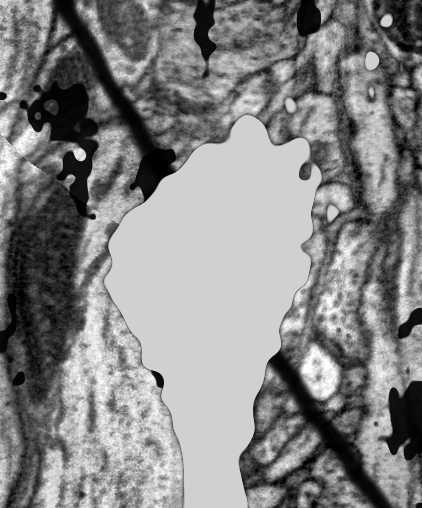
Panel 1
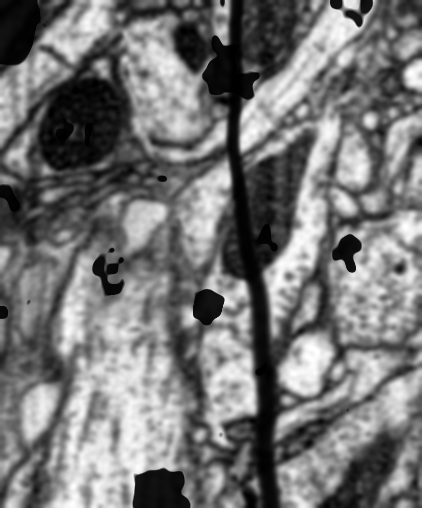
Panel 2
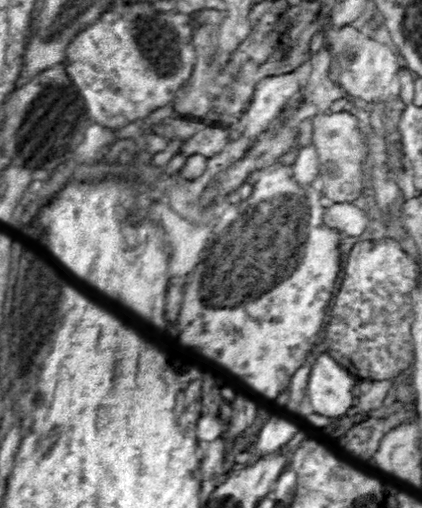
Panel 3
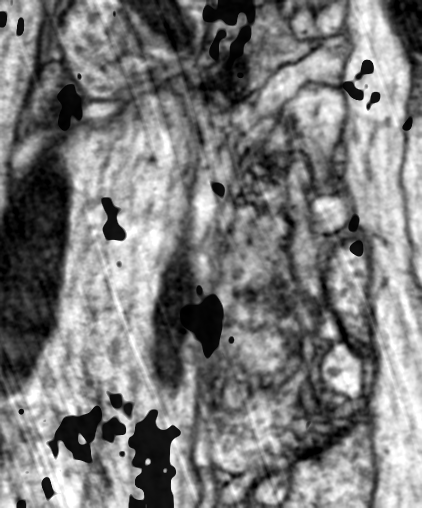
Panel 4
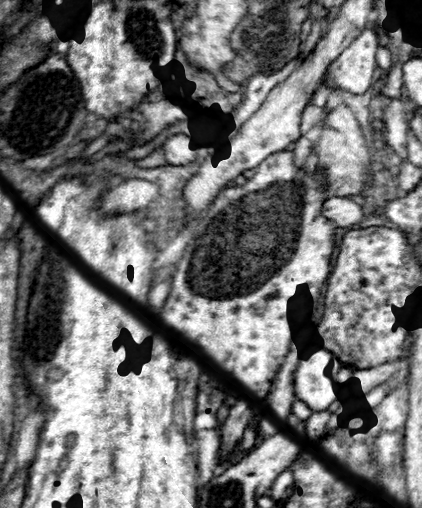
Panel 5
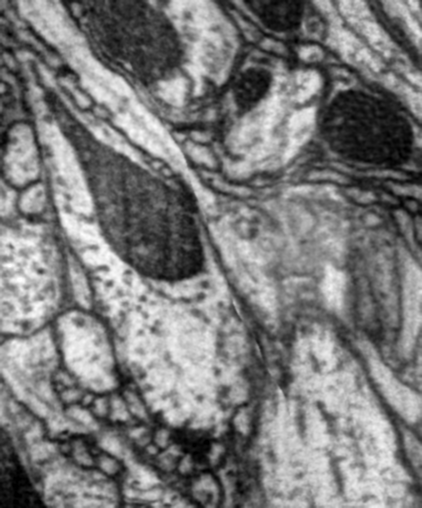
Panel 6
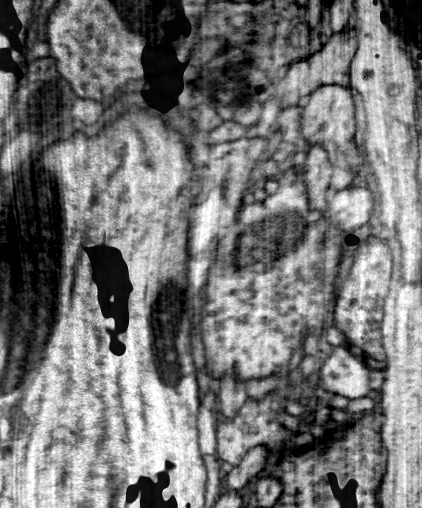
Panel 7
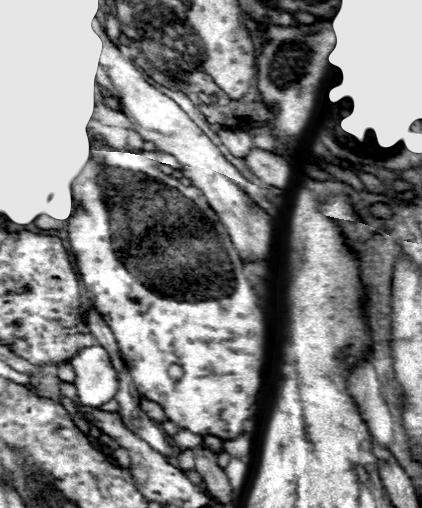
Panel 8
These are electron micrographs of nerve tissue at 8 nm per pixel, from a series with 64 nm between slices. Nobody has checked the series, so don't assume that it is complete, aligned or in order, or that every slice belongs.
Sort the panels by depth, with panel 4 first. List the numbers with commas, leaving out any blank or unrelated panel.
4, 7, 1, 3, 5, 8, 2, 6

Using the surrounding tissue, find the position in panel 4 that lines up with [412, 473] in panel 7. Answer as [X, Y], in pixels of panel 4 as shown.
[404, 481]

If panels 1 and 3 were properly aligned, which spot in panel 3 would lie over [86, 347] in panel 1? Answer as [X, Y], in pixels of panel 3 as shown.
[76, 332]

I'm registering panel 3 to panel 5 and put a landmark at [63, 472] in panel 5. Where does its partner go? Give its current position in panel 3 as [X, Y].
[47, 466]

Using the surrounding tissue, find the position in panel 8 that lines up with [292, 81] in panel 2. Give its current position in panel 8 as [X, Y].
[141, 102]

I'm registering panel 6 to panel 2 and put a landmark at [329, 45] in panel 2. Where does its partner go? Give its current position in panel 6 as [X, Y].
[55, 39]

